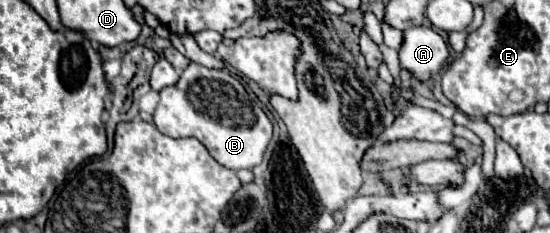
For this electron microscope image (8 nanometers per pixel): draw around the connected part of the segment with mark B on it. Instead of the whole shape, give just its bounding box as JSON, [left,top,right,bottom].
[154,62,272,170]

